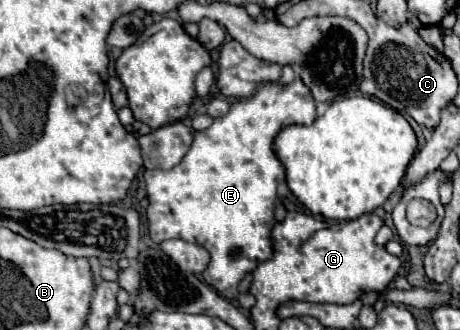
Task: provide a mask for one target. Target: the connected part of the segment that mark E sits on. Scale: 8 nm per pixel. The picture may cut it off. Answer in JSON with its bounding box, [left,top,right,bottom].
[146,80,316,300]

